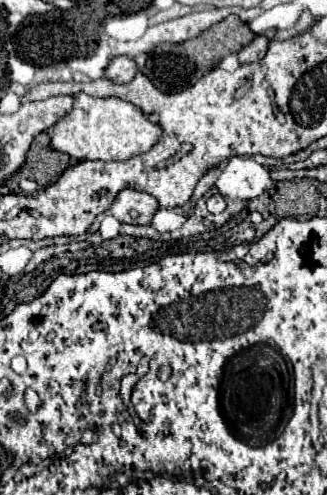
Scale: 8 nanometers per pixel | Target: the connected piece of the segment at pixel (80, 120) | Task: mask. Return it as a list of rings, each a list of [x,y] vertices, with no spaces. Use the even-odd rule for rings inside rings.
[[[78,93],[74,97],[74,109],[62,121],[58,121],[50,129],[52,147],[68,153],[70,157],[84,159],[100,159],[100,161],[126,161],[140,153],[150,151],[162,137],[162,129],[158,123],[152,123],[148,115],[118,97],[92,97],[88,93]]]

